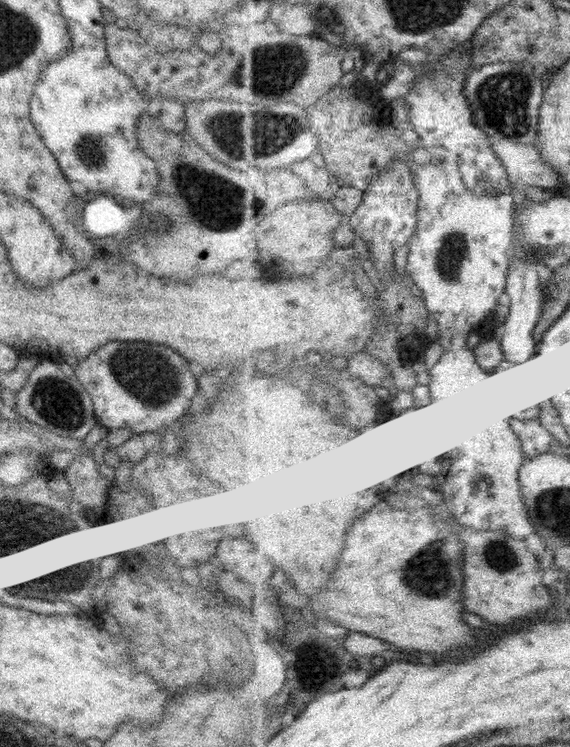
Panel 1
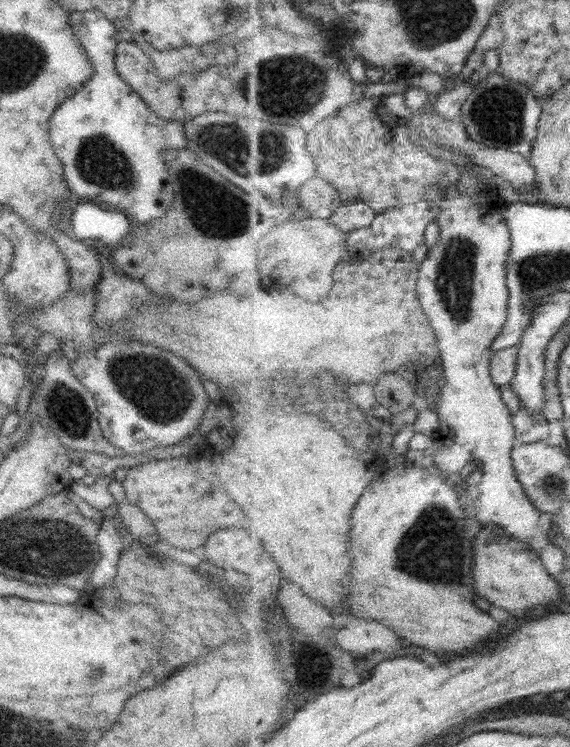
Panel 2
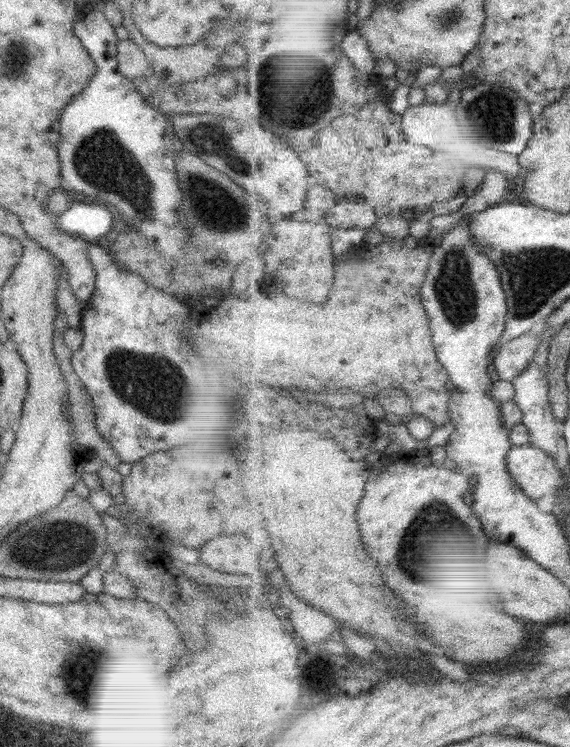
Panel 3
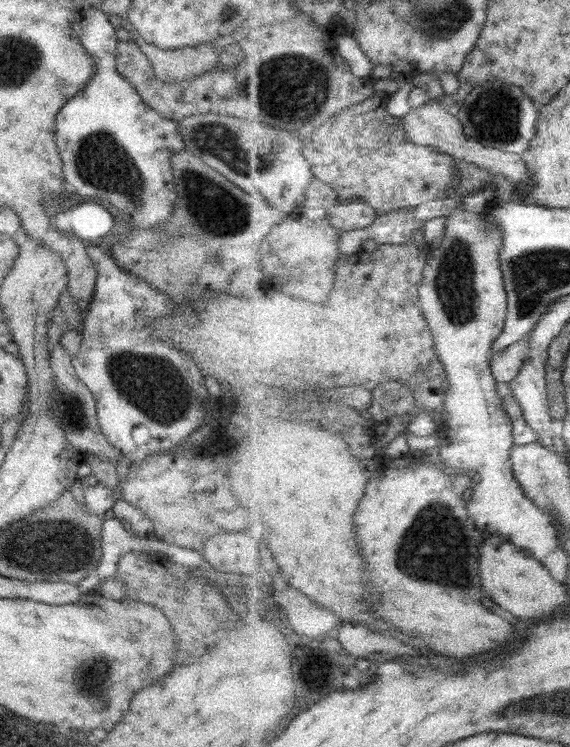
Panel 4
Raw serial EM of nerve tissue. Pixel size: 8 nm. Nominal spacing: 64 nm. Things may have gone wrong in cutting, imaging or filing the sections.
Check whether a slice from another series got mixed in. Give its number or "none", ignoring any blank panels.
none

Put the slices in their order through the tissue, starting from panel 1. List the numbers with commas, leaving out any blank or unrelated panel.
1, 2, 4, 3

